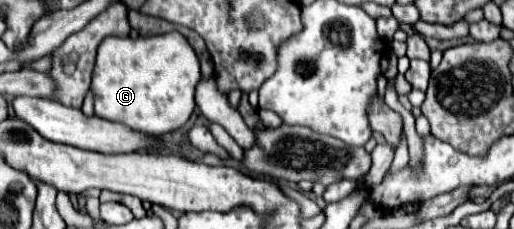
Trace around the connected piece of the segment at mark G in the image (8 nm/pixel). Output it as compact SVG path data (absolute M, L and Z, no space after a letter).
M168 32L150 38L106 38L98 48L98 58L92 76L92 92L94 92L94 108L96 116L108 118L112 122L128 124L130 128L142 130L146 134L162 136L166 132L174 132L188 122L192 116L196 102L194 90L200 82L200 62L194 48L180 32Z

